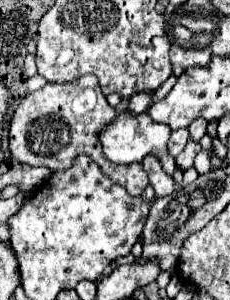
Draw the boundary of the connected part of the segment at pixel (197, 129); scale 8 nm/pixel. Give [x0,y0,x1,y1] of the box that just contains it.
[189,119,207,141]

